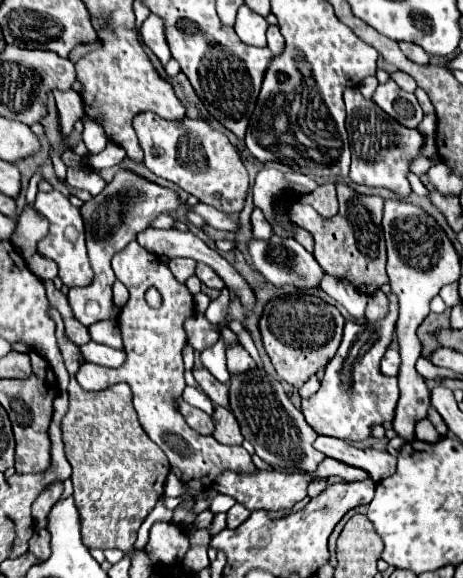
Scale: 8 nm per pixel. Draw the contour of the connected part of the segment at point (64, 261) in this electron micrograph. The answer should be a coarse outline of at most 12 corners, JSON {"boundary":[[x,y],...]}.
{"boundary":[[59,191],[37,193],[49,235],[37,251],[67,287],[91,279],[77,207]]}

